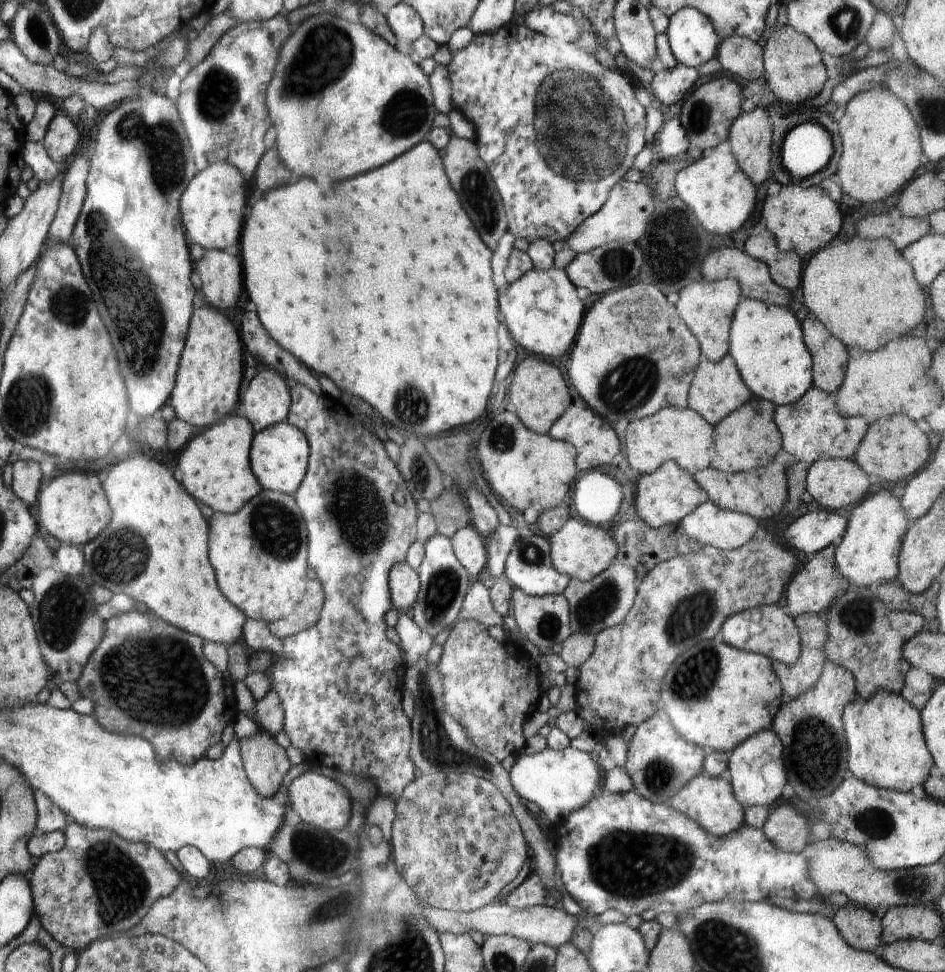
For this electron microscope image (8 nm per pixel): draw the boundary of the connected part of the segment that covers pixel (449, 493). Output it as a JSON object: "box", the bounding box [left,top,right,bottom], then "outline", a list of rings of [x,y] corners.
{"box":[431,486,471,539],"outline":[[[453,486],[450,489],[444,490],[443,494],[431,503],[431,514],[435,519],[437,533],[447,537],[448,539],[451,539],[451,537],[460,528],[466,527],[470,524],[471,515],[464,507],[464,504],[460,498],[461,493],[464,494],[464,492],[462,492],[460,489]]]}

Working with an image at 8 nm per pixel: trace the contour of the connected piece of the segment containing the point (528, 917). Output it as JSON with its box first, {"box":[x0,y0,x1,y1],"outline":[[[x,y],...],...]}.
{"box":[425,900,589,947],"outline":[[[497,900],[484,906],[483,908],[466,912],[452,911],[448,909],[440,909],[439,907],[425,906],[425,914],[430,925],[440,934],[444,931],[461,934],[477,930],[486,936],[491,935],[511,935],[515,938],[527,941],[528,943],[543,943],[552,947],[560,947],[562,944],[568,943],[573,936],[573,929],[576,925],[581,925],[589,931],[583,915],[572,916],[566,911],[551,908],[545,905],[537,905],[536,907],[526,909],[515,909],[506,904],[500,904]]]}

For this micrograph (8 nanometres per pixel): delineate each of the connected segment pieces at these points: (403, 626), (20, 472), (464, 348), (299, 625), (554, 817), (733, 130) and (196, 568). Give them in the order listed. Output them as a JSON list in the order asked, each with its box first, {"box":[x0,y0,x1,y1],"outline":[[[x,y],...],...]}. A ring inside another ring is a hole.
[{"box":[395,612,433,665],"outline":[[[409,612],[400,613],[395,628],[400,637],[400,648],[407,665],[412,665],[420,657],[427,655],[433,644],[433,638],[416,625]]]},{"box":[12,460,42,508],"outline":[[[18,460],[14,464],[14,474],[12,489],[15,490],[16,497],[23,501],[28,508],[34,508],[34,502],[38,497],[42,474],[38,462],[28,460]]]},{"box":[242,140,502,438],"outline":[[[424,140],[418,146],[414,146],[412,150],[408,150],[406,154],[398,156],[396,160],[392,160],[372,172],[366,172],[362,176],[342,180],[342,184],[338,180],[332,184],[328,184],[328,182],[324,184],[324,182],[316,182],[310,178],[302,178],[302,180],[294,182],[292,186],[282,186],[282,188],[266,192],[256,202],[256,208],[252,206],[252,214],[250,214],[250,218],[244,226],[244,234],[242,234],[242,266],[244,266],[246,290],[248,290],[250,300],[258,308],[260,322],[264,324],[264,328],[272,336],[276,336],[274,340],[282,348],[292,352],[292,355],[301,364],[312,368],[312,372],[328,376],[340,390],[346,390],[350,394],[362,398],[364,402],[368,402],[374,410],[380,412],[380,416],[388,424],[398,426],[398,428],[402,428],[401,432],[418,438],[420,436],[427,438],[426,434],[435,436],[442,434],[442,432],[448,432],[456,426],[464,426],[464,424],[474,422],[486,410],[486,406],[488,406],[486,400],[492,398],[491,393],[494,389],[494,378],[499,362],[496,332],[498,332],[498,326],[500,326],[502,319],[499,312],[498,290],[492,282],[490,258],[492,258],[490,248],[480,240],[472,220],[468,218],[468,214],[460,206],[458,196],[454,194],[454,190],[444,174],[438,150]]]},{"box":[268,580,324,640],"outline":[[[310,580],[306,588],[304,598],[297,608],[284,619],[268,623],[270,633],[276,638],[283,640],[305,629],[315,626],[320,619],[320,608],[324,602],[324,592],[318,580]]]},{"box":[509,745,601,823],"outline":[[[570,745],[562,751],[547,747],[538,754],[525,754],[521,751],[509,772],[509,778],[512,787],[525,803],[534,802],[550,822],[555,823],[591,800],[593,790],[600,784],[601,772],[597,765],[588,753]]]},{"box":[727,106,773,188],"outline":[[[756,106],[750,113],[740,114],[729,129],[727,141],[732,149],[731,154],[735,157],[738,167],[745,176],[758,188],[768,178],[768,168],[771,168],[772,161],[772,136],[773,126],[766,109]]]},{"box":[84,451,246,645],"outline":[[[146,451],[134,452],[122,458],[128,458],[128,460],[122,460],[118,464],[114,464],[112,468],[109,468],[103,473],[104,489],[108,490],[108,500],[112,500],[112,512],[116,512],[116,516],[112,516],[112,524],[108,524],[108,528],[104,530],[104,536],[100,536],[100,540],[92,540],[92,544],[86,544],[84,546],[84,558],[86,558],[86,568],[90,574],[86,574],[88,581],[97,586],[102,586],[110,592],[128,594],[136,600],[140,600],[142,604],[146,604],[158,618],[162,618],[164,622],[180,628],[180,630],[186,630],[190,634],[196,634],[203,641],[214,642],[222,645],[232,645],[238,643],[243,639],[243,627],[246,623],[246,616],[236,608],[232,606],[220,592],[220,588],[216,586],[216,578],[214,578],[214,570],[208,562],[208,548],[206,548],[206,540],[208,540],[208,524],[204,520],[204,516],[200,514],[200,508],[196,504],[196,500],[172,478],[172,474],[168,472],[170,468],[166,467],[164,463],[160,463],[154,458],[150,458]]]}]

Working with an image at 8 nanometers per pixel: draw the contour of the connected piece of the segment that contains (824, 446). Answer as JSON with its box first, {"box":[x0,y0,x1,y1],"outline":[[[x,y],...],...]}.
{"box":[774,386,869,466],"outline":[[[812,386],[796,403],[778,405],[774,421],[781,435],[781,446],[796,462],[810,466],[823,459],[855,459],[856,450],[865,438],[869,425],[859,415],[842,417],[836,409],[834,394]]]}

